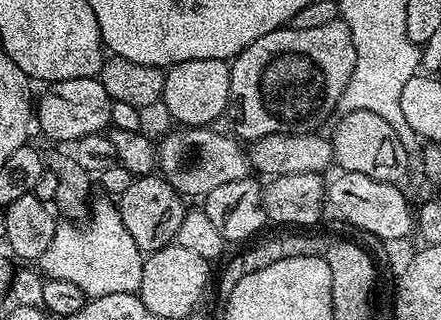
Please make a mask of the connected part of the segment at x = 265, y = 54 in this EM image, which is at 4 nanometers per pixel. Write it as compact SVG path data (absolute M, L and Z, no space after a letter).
M337 20L330 24L322 24L322 28L294 28L289 25L287 28L281 28L274 32L270 32L266 36L262 36L262 40L254 40L254 44L250 44L242 53L237 54L235 58L231 59L230 65L232 67L232 71L230 72L230 96L228 97L228 100L230 103L230 118L232 114L233 120L236 121L236 130L234 129L234 134L235 137L240 140L245 140L244 138L248 138L247 140L255 140L262 136L274 136L275 134L306 134L320 128L320 125L322 125L328 117L333 117L338 100L342 96L342 92L346 92L346 84L350 84L350 76L356 67L356 53L354 52L354 40L352 39L350 28L342 20Z

